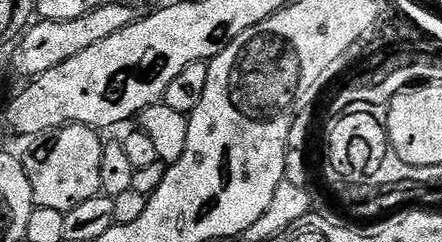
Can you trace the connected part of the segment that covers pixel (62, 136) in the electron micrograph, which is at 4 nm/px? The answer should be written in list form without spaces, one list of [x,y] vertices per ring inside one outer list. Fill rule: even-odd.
[[[68,123],[65,127],[55,127],[44,135],[37,135],[28,147],[28,156],[22,162],[32,186],[32,201],[37,207],[58,209],[65,212],[90,201],[101,194],[102,153],[105,140],[94,127],[81,123]]]

